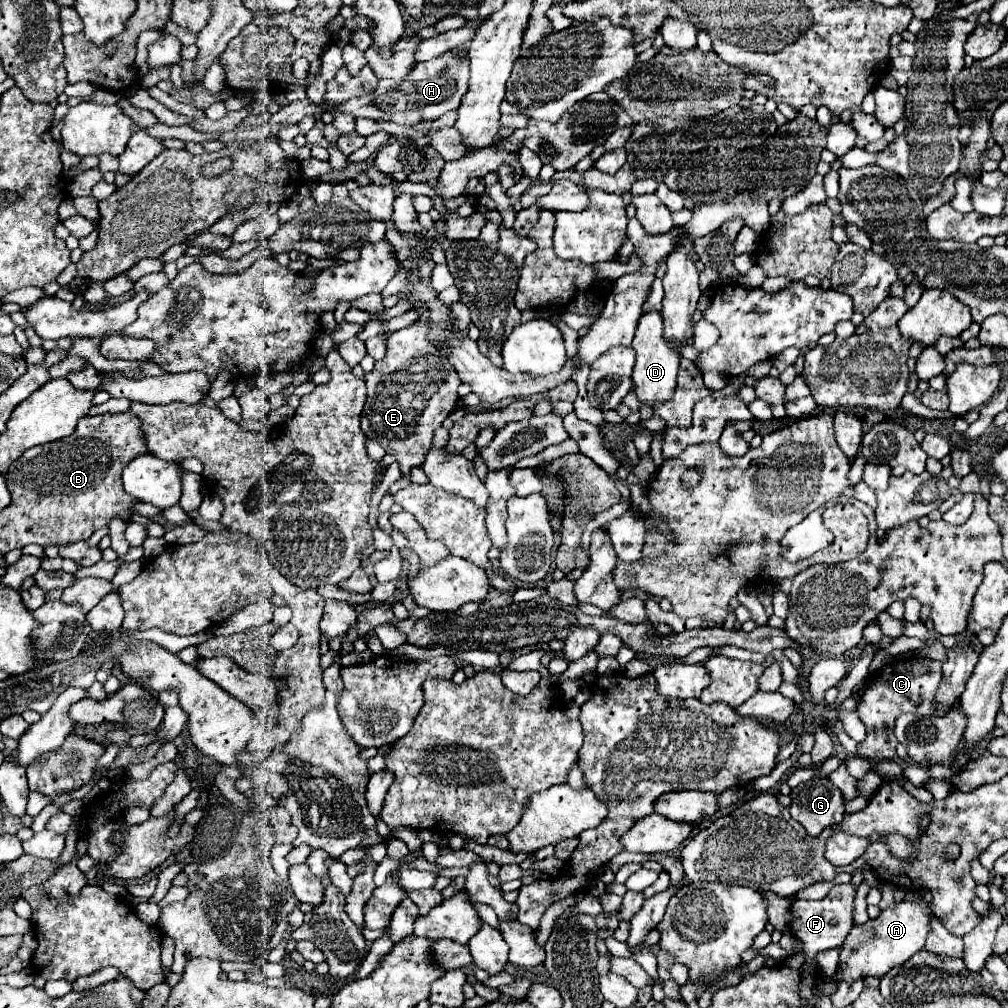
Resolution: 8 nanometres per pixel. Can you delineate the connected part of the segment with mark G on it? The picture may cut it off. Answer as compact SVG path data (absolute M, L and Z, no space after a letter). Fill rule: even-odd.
M825 777L791 789L789 797L793 797L789 805L791 817L805 827L809 837L817 837L825 827L843 821L843 795Z

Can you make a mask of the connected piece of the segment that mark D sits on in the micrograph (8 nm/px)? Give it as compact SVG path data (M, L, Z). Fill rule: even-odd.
M645 311L641 315L631 347L637 351L637 361L633 367L633 391L637 393L637 399L647 401L649 405L657 401L667 401L675 391L681 355L675 343L663 337L663 317L659 311Z

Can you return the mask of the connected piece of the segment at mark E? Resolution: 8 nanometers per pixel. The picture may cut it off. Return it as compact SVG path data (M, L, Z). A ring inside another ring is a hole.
M417 321L391 333L387 355L363 377L367 383L367 401L361 413L361 431L395 457L403 475L409 475L411 467L423 465L435 429L457 407L457 389L463 383L447 361L449 343L433 343L427 339L429 333L431 321Z

